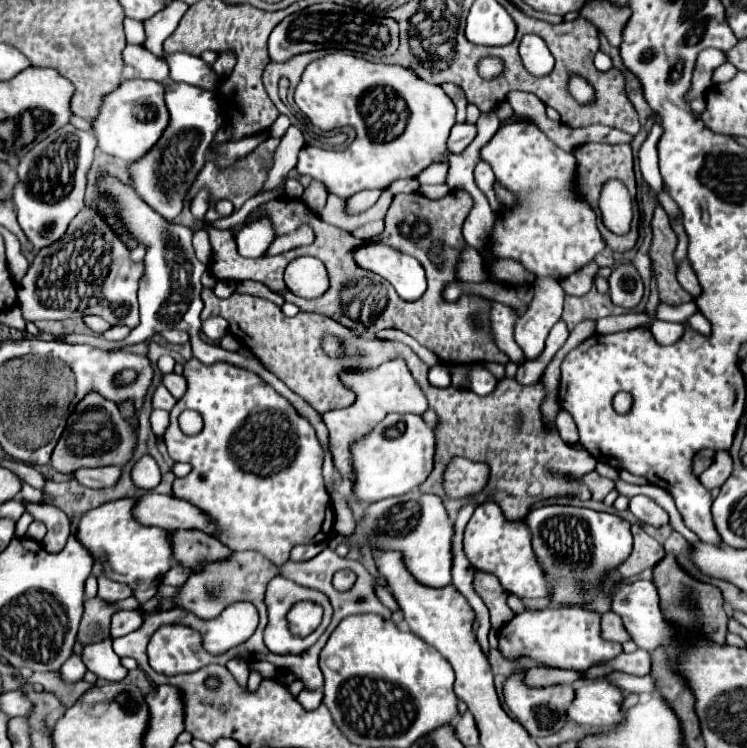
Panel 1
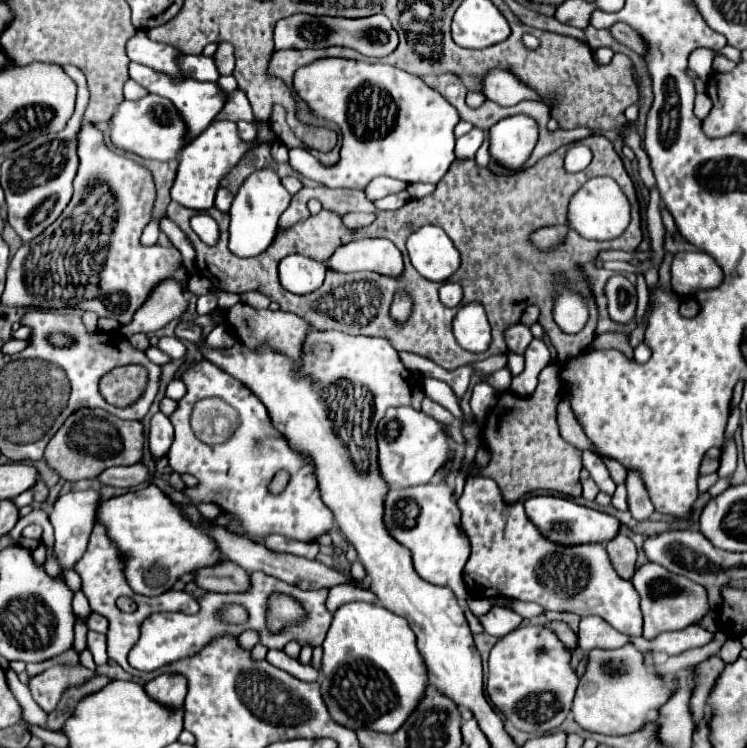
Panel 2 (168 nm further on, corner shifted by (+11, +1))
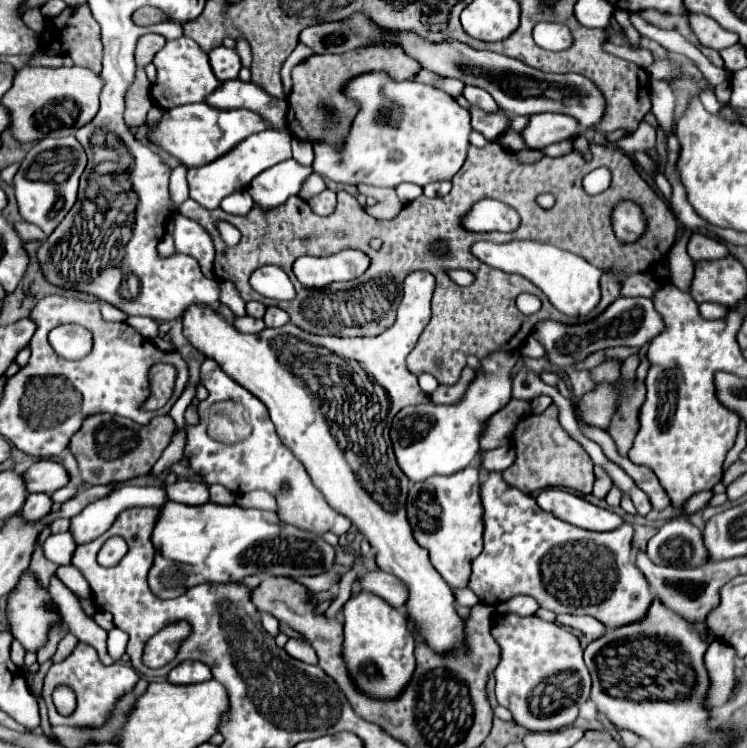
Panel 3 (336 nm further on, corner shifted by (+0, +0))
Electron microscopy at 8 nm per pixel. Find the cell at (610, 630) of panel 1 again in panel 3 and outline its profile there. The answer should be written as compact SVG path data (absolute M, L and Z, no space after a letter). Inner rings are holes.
M561 614L561 616L557 616L557 624L559 626L569 626L569 628L575 628L575 630L581 630L590 640L596 640L606 633L606 627L590 616Z

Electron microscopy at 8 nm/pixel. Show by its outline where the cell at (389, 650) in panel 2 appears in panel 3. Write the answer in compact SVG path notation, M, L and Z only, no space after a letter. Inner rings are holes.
M359 592L351 596L343 606L345 618L345 642L343 656L351 678L357 686L373 698L395 698L401 694L405 684L411 680L415 670L415 640L407 628L405 614L379 596Z

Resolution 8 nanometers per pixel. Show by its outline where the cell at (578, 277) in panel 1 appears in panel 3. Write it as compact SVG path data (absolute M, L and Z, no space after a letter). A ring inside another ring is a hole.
M693 232L687 244L687 252L695 261L699 260L719 260L725 256L731 256L727 246L719 240L713 240L709 236L703 236L699 232Z

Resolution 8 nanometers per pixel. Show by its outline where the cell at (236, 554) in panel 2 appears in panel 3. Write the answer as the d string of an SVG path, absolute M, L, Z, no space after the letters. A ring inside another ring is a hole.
M381 570L367 572L361 578L361 590L377 594L379 598L383 598L385 602L389 602L395 608L401 608L407 602L407 586L401 590L399 578L387 574L387 572L381 572Z

